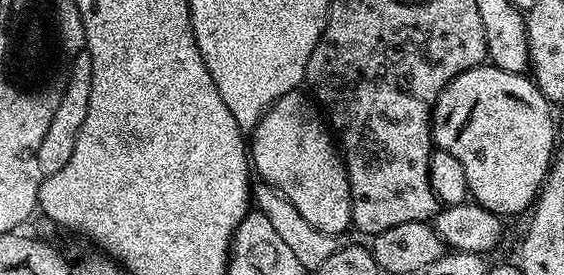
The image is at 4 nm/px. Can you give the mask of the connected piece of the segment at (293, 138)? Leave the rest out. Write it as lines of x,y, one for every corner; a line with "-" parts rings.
296,90
280,97
254,126
248,139
252,171
261,182
276,188
312,229
341,236
342,231
349,232
352,227
346,165
319,108
302,94

